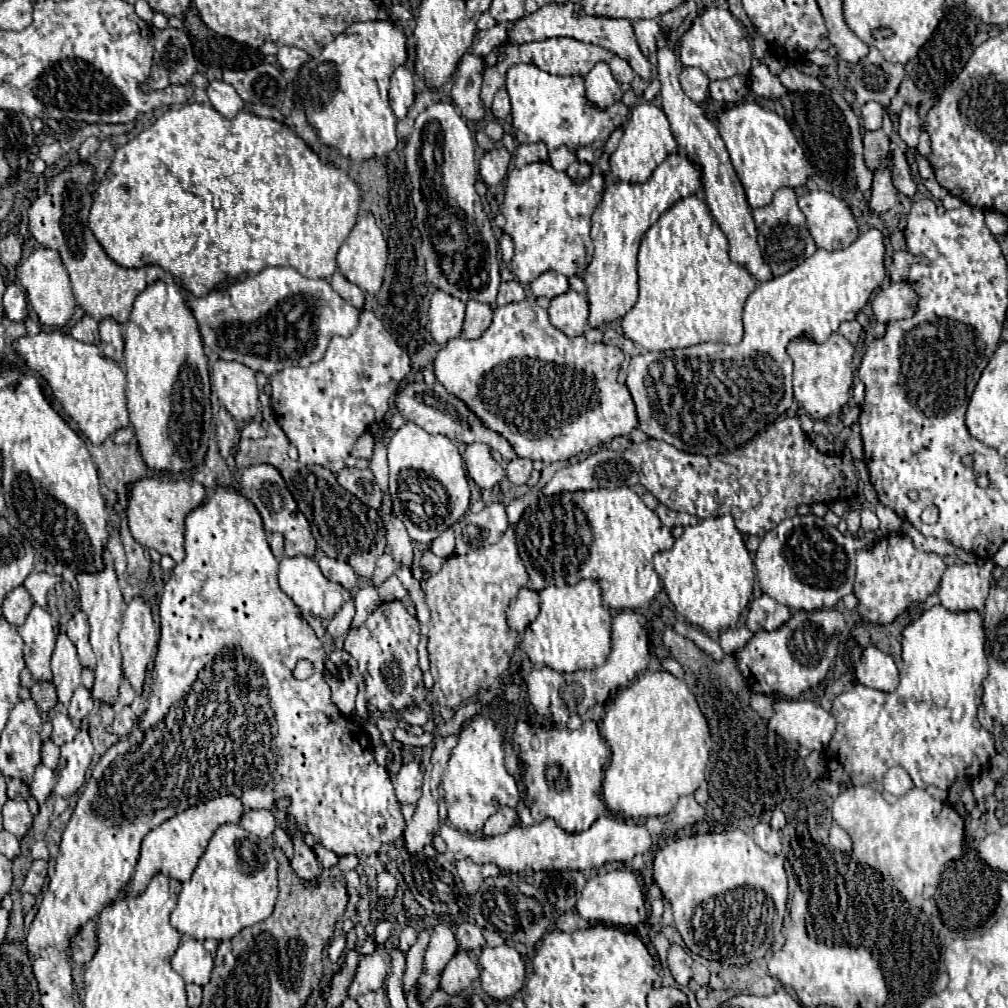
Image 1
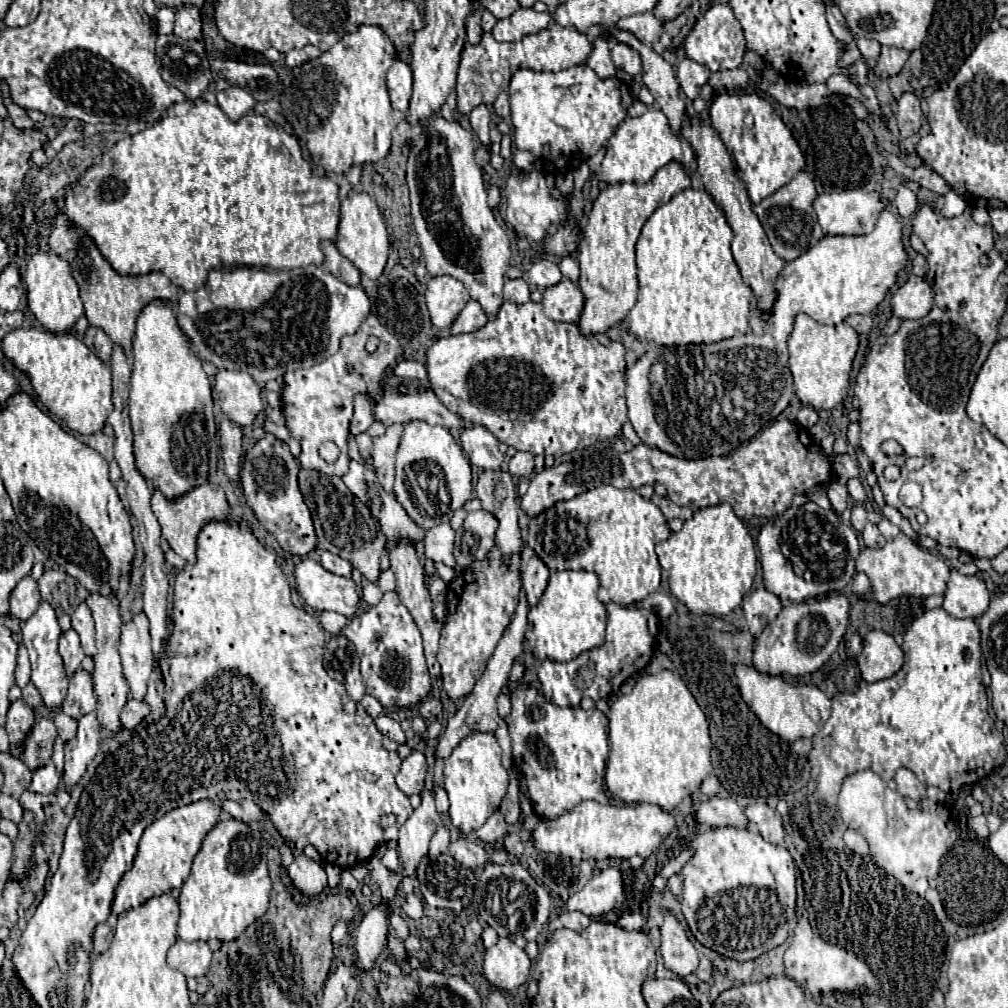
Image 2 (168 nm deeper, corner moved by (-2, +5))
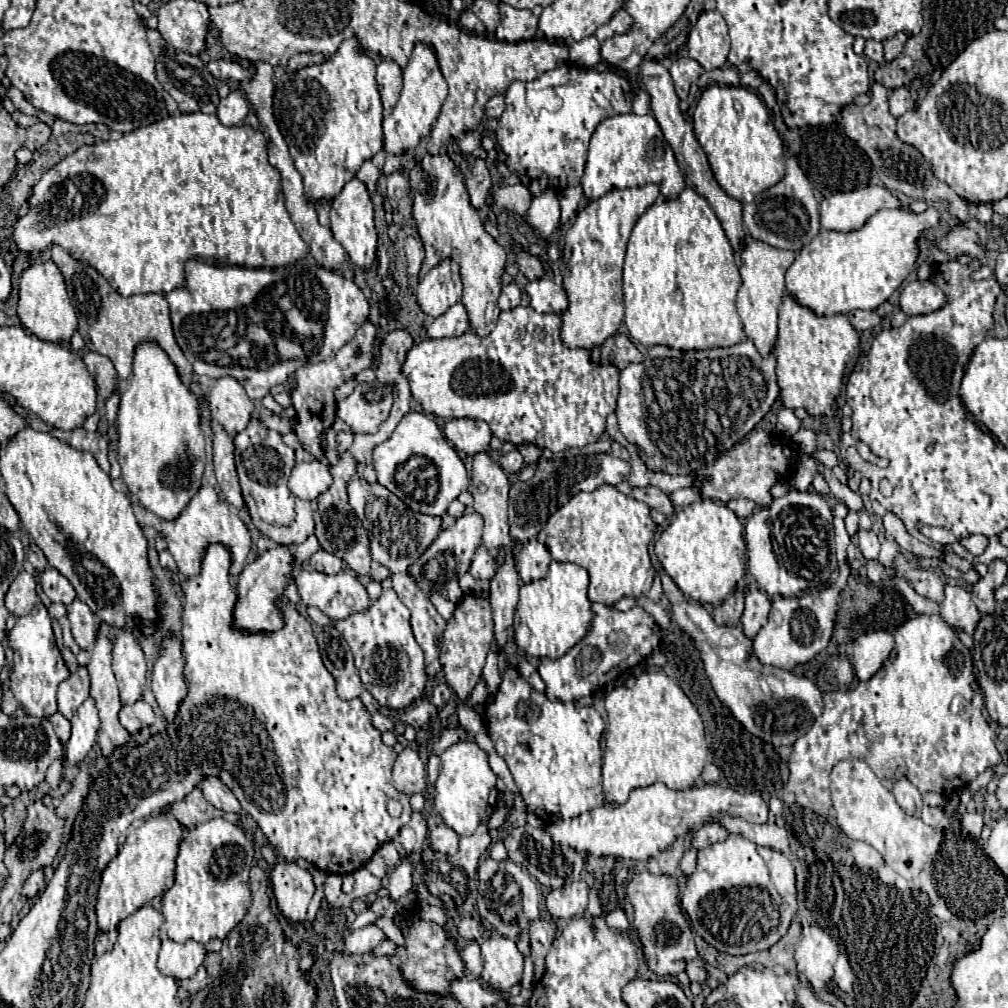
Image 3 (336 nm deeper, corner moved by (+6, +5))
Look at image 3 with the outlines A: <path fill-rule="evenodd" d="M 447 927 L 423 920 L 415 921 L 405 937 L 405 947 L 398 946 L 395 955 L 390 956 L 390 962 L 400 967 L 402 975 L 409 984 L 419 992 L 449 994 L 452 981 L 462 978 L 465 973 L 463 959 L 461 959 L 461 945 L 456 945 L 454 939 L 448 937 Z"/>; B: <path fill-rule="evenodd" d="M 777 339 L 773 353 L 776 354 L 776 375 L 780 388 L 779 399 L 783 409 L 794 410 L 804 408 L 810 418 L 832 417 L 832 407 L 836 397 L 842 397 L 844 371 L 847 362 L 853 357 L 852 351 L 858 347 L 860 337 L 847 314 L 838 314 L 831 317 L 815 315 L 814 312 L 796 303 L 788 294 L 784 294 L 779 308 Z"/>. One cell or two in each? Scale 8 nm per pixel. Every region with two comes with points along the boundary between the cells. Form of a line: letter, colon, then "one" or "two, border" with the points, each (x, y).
A: one
B: one

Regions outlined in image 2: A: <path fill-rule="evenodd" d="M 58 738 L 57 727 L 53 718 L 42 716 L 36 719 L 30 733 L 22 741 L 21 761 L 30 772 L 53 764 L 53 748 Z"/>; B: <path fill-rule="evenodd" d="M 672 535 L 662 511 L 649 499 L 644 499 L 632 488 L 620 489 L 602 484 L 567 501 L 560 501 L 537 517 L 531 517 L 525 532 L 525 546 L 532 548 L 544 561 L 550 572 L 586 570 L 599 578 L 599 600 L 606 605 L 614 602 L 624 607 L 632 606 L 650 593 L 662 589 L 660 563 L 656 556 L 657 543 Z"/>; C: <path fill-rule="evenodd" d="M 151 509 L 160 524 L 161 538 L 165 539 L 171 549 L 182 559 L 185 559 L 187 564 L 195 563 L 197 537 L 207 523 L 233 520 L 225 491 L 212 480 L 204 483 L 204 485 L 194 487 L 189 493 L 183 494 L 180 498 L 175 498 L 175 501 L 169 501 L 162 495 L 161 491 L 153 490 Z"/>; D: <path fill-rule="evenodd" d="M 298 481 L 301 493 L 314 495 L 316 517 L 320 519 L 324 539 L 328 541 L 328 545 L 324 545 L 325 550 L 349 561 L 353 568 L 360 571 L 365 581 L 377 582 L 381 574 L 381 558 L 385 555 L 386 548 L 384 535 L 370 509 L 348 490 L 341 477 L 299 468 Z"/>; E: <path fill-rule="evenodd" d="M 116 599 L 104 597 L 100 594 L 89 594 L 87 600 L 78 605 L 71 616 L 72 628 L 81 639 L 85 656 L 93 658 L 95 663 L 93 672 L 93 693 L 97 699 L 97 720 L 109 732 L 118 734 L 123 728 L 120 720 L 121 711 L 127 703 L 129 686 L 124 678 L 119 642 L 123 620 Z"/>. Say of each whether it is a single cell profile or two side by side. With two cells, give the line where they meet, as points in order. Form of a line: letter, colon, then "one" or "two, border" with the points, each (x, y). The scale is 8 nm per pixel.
A: one
B: one
C: one
D: one
E: two, border (86, 602), (94, 622), (96, 651), (93, 657)

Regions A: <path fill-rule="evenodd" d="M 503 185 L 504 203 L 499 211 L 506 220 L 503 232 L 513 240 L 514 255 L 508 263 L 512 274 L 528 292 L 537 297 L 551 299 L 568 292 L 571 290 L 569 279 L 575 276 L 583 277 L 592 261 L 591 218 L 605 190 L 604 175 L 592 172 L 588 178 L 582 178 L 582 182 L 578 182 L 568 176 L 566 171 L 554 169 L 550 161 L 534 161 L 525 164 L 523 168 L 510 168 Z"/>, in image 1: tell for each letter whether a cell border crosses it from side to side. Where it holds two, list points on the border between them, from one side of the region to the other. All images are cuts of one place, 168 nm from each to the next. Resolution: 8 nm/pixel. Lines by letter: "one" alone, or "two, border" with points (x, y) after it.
A: two, border (568, 279), (558, 271), (544, 271), (528, 285), (527, 289)

